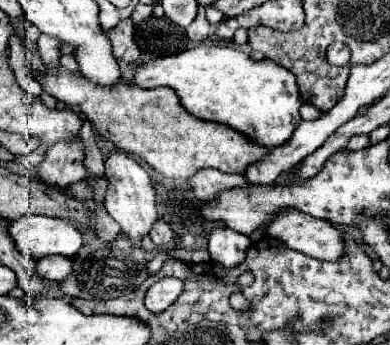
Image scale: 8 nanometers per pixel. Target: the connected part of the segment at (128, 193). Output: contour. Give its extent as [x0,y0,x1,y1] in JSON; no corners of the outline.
[105,150,157,242]

